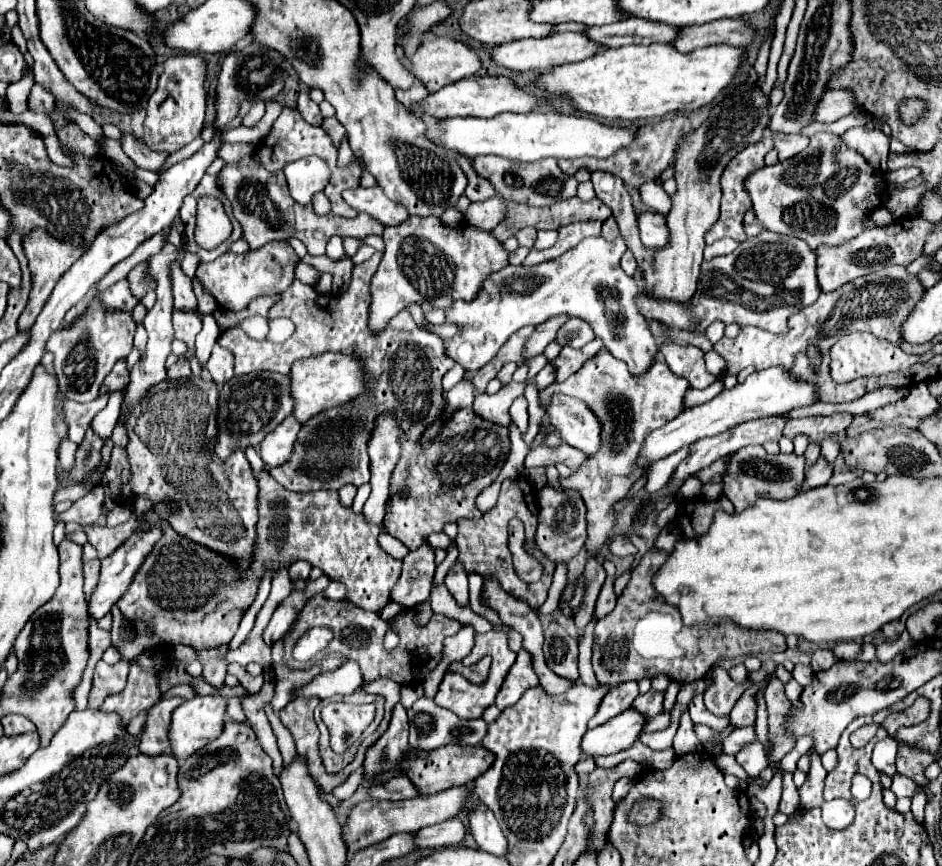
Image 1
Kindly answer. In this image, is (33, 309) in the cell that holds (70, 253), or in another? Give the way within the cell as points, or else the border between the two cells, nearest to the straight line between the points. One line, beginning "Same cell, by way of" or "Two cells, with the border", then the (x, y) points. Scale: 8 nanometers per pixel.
Same cell, by way of (36, 287)

